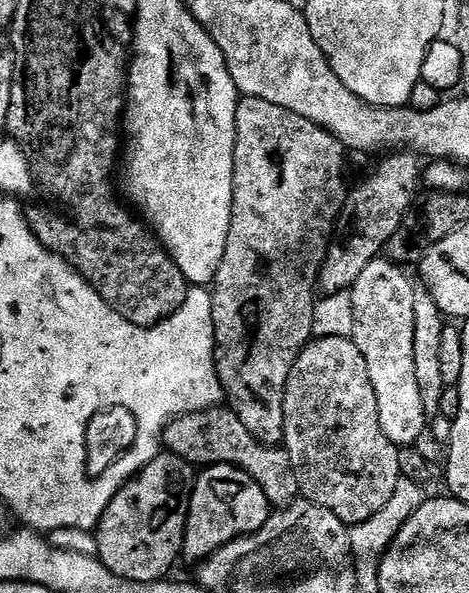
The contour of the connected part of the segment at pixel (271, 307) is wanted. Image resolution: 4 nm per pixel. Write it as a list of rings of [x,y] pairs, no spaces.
[[[241,96],[236,112],[230,235],[226,235],[226,255],[222,255],[222,267],[218,267],[218,275],[214,282],[214,288],[211,290],[212,318],[216,336],[216,374],[224,388],[227,404],[232,412],[238,415],[238,419],[242,419],[246,431],[250,431],[250,435],[254,435],[254,439],[258,439],[263,445],[279,446],[283,442],[286,379],[290,379],[290,371],[300,352],[304,350],[309,341],[313,340],[314,307],[318,300],[320,269],[328,257],[328,248],[336,231],[336,223],[340,219],[344,201],[350,192],[349,186],[344,186],[344,156],[346,156],[344,144],[318,123],[310,123],[310,119],[302,119],[302,115],[294,115],[294,111],[286,111],[286,107],[266,103],[266,99]]]

